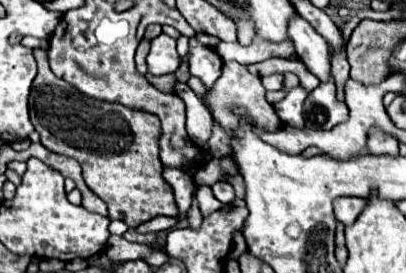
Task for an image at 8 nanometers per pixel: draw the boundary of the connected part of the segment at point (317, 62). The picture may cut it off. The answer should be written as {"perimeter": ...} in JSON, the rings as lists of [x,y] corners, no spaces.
{"perimeter":[[[297,17],[289,23],[289,37],[295,45],[297,57],[321,81],[331,79],[331,51],[327,41],[303,19]]]}

